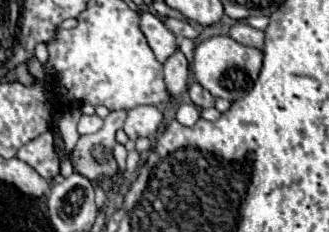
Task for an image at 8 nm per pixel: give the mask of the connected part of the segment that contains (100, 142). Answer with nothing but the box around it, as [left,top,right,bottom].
[72,111,126,181]

